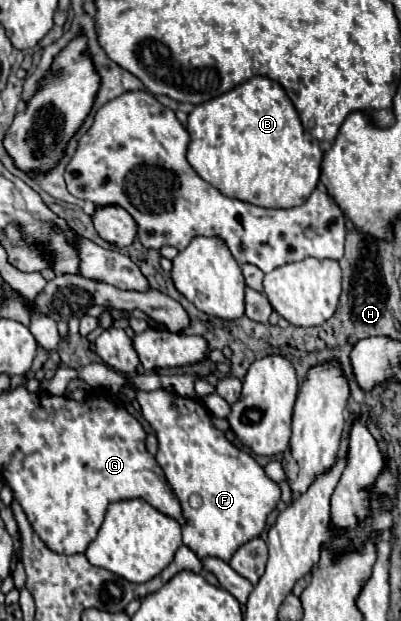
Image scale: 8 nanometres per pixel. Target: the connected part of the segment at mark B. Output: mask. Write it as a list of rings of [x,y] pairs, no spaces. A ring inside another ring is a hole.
[[[253,76],[233,90],[197,104],[189,114],[187,132],[191,136],[189,164],[225,196],[263,208],[293,208],[303,204],[319,182],[321,146],[317,140],[311,142],[285,90],[271,78]]]

